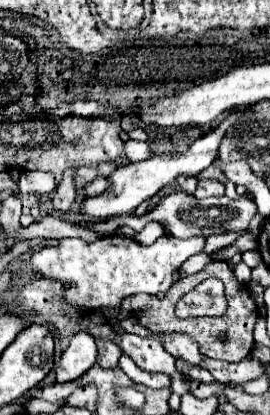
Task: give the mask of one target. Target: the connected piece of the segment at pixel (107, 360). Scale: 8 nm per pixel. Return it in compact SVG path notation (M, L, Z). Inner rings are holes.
M96 340L98 344L98 364L104 368L114 368L120 364L120 356L124 354L120 346L112 340Z

